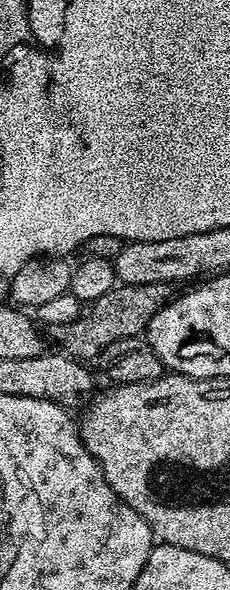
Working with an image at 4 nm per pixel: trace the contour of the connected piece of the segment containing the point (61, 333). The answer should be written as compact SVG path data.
M175 282L171 283L133 283L133 284L117 284L114 285L111 291L101 298L95 300L92 303L92 308L84 316L77 317L71 322L67 323L53 323L46 325L45 334L59 346L66 355L71 356L74 359L78 359L82 362L89 361L89 358L96 359L100 357L101 352L111 342L117 342L119 338L127 338L138 336L144 333L150 324L151 318L155 316L163 308L165 304L169 304L173 300L173 297L177 294L177 286Z

